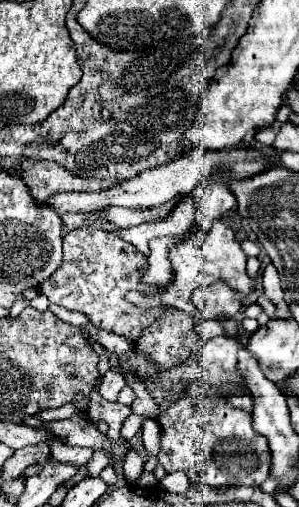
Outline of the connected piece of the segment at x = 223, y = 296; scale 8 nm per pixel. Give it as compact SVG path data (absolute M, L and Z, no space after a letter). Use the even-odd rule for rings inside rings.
M221 281L211 287L196 289L191 301L200 312L201 317L206 320L213 320L213 317L219 317L219 315L233 317L241 311L239 293L229 289Z

